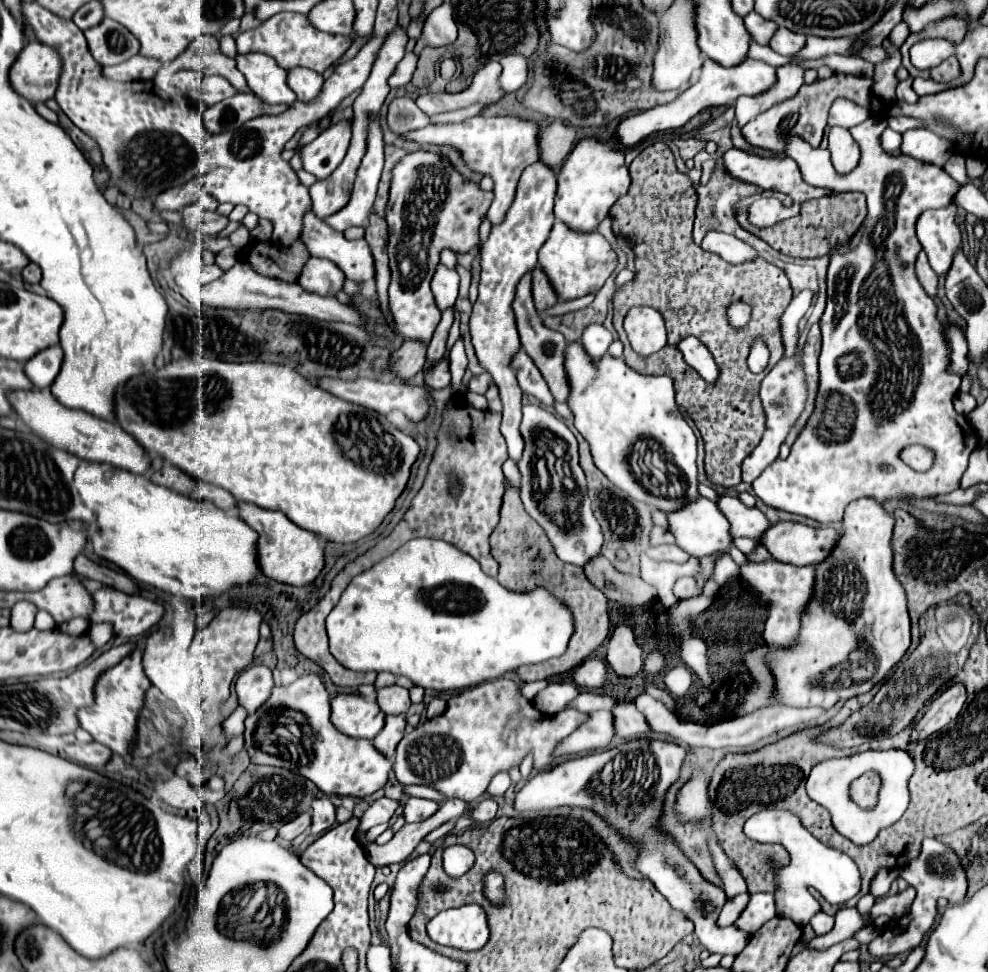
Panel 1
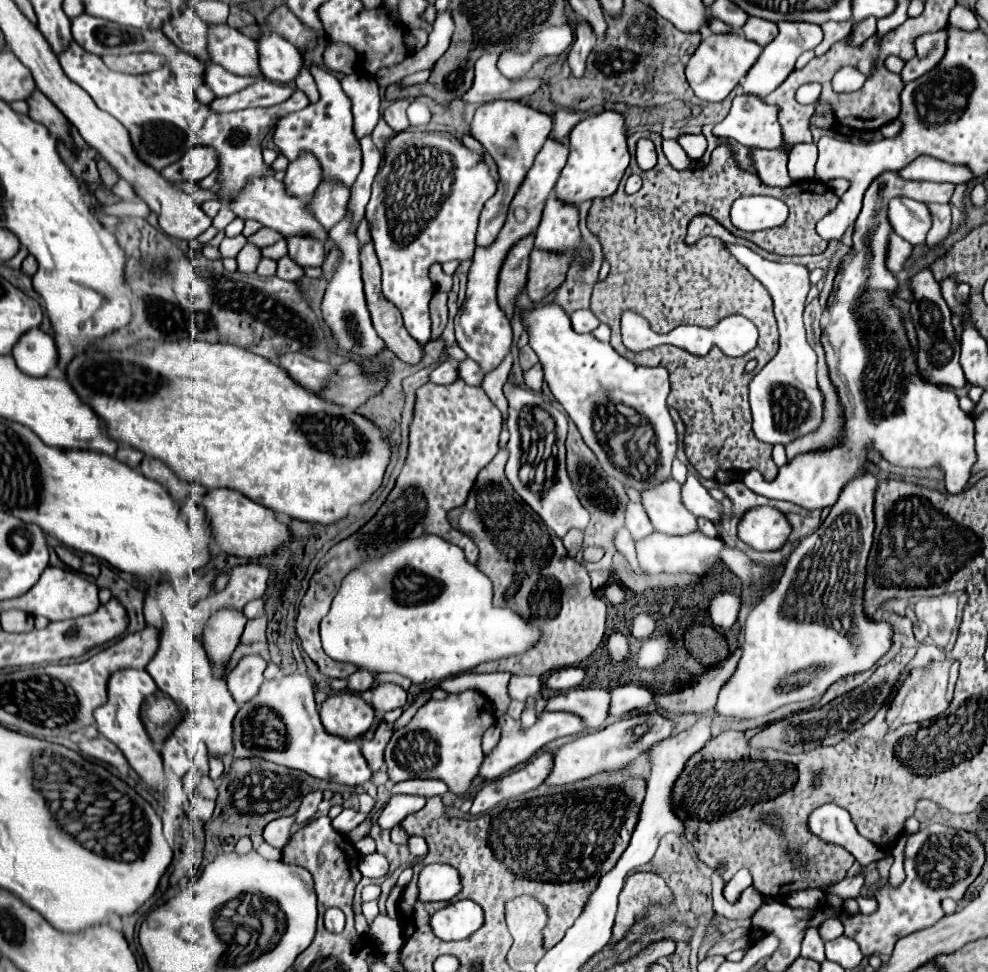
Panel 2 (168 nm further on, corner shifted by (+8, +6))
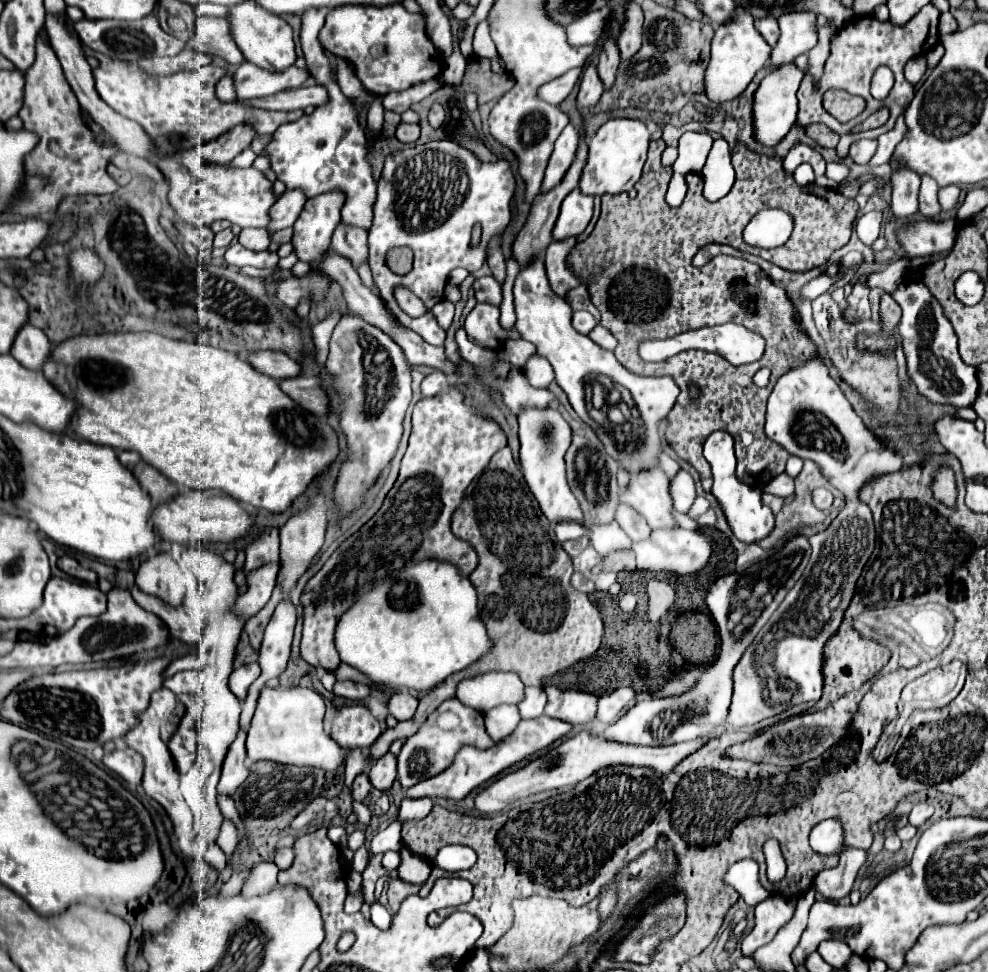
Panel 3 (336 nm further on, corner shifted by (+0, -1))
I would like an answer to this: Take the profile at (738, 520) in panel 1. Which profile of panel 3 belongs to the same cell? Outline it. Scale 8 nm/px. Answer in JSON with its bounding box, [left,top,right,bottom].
[672,470,696,514]

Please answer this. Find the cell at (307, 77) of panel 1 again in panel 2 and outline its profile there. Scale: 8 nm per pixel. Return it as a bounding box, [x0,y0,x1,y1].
[256,31,304,85]

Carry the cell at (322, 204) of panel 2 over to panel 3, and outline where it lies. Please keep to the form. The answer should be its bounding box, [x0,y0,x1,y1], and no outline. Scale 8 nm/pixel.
[332,222,368,266]

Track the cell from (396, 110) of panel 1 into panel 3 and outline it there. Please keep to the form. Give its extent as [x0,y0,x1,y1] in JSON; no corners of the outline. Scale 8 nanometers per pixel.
[396,122,420,142]

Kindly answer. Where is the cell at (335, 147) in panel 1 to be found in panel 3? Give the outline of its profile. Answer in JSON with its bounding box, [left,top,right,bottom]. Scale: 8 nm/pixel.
[268,190,306,230]

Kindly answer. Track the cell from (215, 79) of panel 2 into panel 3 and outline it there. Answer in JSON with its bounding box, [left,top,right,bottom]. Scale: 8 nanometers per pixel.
[234,62,308,98]

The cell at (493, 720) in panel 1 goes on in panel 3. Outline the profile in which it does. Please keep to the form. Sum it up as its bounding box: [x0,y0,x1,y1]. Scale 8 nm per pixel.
[398,698,494,788]

